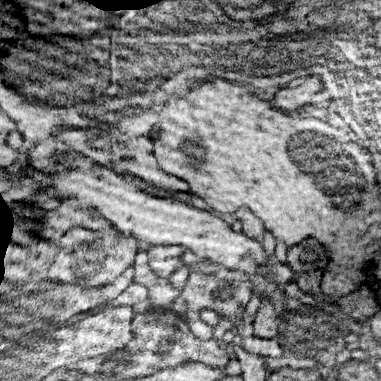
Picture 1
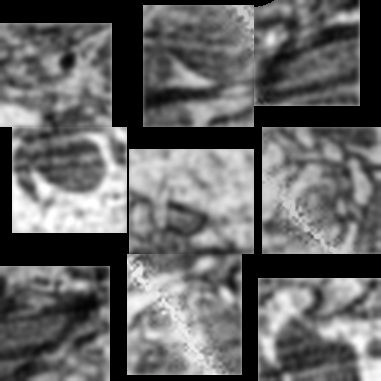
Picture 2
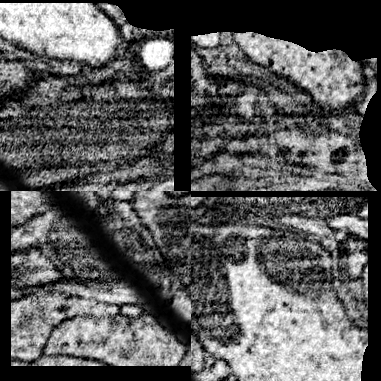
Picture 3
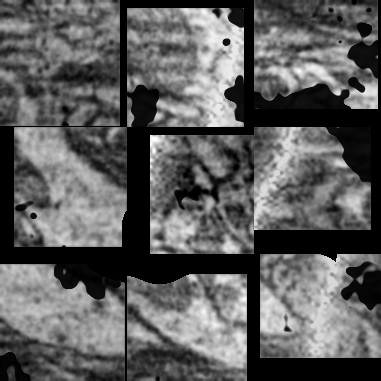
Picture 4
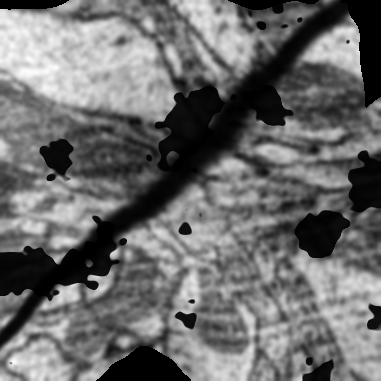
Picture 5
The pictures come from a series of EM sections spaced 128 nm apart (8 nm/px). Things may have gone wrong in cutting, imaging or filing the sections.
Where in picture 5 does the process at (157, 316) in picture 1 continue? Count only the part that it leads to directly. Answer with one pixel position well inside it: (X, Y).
(40, 365)

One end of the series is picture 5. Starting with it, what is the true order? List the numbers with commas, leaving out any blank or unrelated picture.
5, 4, 3, 2, 1

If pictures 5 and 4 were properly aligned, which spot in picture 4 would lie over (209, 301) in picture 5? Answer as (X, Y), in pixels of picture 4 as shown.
(196, 230)

